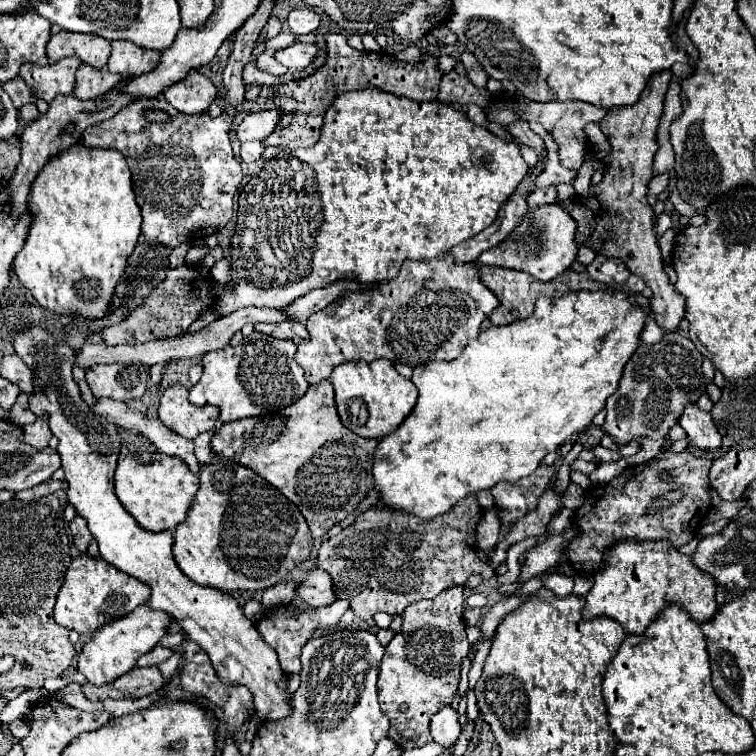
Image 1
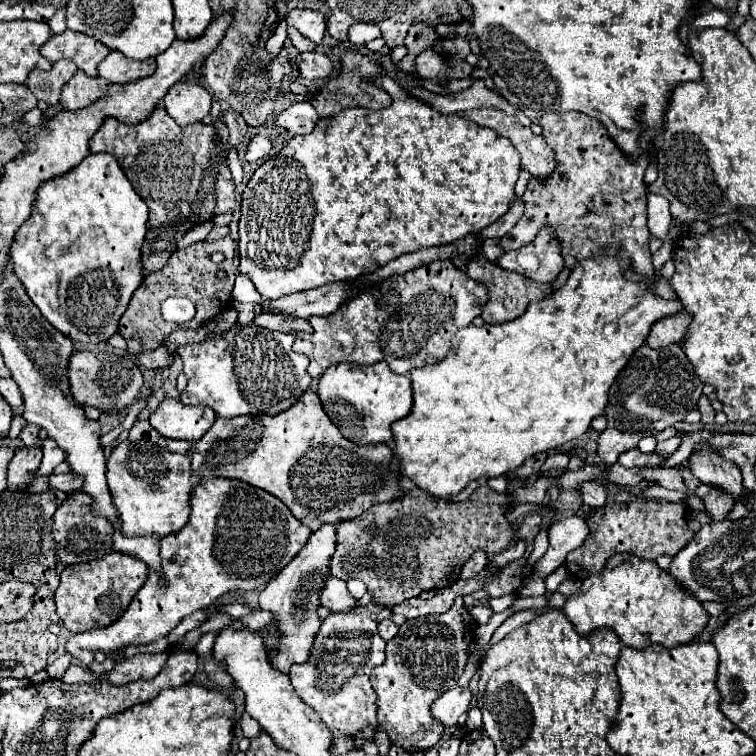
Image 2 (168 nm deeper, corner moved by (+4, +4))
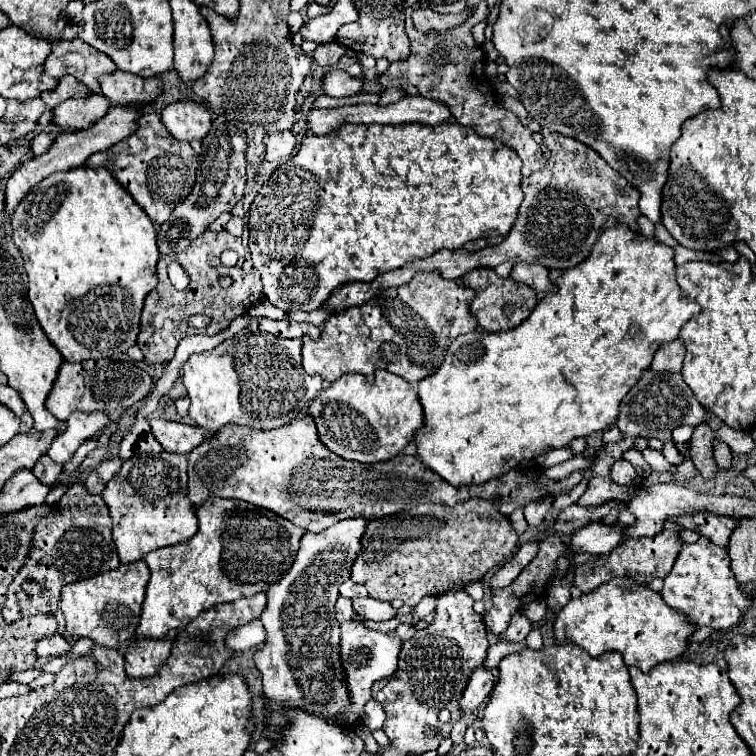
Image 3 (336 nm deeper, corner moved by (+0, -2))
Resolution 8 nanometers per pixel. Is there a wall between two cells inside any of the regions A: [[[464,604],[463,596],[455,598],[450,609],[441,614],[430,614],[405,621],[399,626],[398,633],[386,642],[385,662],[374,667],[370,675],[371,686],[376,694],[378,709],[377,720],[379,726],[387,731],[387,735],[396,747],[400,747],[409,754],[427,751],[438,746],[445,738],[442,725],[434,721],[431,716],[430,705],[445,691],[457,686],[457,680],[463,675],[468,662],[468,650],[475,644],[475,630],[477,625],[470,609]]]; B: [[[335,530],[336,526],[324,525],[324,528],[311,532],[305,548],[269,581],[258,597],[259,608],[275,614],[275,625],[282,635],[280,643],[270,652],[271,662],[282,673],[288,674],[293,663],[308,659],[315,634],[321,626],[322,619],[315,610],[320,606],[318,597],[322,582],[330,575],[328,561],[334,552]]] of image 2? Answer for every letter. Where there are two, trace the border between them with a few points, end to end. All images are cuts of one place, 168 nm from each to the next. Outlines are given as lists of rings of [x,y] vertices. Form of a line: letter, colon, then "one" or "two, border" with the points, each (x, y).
A: one
B: one

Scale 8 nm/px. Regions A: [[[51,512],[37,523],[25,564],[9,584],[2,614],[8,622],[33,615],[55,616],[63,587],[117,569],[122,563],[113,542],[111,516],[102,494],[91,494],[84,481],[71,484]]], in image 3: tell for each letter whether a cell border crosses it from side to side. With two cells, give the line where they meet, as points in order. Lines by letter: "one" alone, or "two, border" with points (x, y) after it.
A: one

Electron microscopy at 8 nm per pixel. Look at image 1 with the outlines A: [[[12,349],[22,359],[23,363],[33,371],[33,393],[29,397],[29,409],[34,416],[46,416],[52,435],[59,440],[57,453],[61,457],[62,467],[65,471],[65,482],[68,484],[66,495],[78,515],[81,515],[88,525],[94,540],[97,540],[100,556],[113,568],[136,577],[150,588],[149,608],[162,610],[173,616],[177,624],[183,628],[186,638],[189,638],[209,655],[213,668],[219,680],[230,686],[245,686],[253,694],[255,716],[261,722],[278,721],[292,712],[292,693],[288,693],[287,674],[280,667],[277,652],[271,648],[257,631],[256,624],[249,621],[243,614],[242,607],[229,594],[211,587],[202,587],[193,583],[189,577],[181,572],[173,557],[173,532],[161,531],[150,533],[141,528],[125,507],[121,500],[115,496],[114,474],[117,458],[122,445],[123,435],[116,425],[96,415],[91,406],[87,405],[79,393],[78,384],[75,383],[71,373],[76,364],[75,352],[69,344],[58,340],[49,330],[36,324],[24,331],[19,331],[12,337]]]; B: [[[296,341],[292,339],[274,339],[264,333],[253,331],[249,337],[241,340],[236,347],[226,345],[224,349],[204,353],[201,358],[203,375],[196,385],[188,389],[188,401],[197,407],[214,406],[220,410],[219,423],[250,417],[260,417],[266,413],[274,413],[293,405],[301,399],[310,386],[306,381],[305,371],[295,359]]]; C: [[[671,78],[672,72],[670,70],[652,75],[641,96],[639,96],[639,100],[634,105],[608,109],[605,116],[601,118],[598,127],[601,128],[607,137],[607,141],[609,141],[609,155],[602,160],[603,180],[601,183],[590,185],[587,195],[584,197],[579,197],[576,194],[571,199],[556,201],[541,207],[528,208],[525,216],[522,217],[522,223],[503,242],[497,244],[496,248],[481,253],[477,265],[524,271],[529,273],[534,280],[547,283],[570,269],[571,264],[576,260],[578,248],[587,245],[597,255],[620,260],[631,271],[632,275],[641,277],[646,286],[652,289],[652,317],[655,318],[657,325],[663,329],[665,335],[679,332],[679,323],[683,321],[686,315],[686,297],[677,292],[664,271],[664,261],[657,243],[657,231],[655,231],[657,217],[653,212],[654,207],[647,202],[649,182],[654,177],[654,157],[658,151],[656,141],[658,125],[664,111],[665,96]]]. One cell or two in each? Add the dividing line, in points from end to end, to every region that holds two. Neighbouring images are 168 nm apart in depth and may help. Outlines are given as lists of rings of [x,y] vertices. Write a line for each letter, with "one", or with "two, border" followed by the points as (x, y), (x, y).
A: one
B: one
C: two, border (558, 201), (576, 223), (574, 242), (578, 247)

